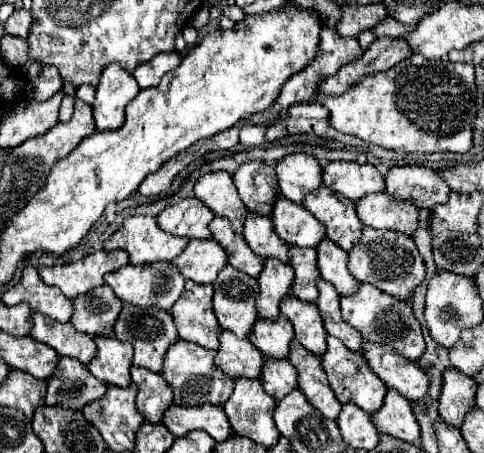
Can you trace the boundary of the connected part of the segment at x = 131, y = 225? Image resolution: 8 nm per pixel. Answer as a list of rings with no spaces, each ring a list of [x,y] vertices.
[[[133,215],[123,221],[123,227],[105,241],[107,251],[123,249],[129,253],[131,265],[173,261],[187,245],[189,239],[175,237],[157,227],[149,215]]]

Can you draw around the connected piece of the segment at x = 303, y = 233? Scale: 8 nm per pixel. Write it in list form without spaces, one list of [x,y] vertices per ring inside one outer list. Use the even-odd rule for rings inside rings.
[[[283,197],[275,201],[271,221],[275,233],[289,245],[315,247],[325,237],[323,225],[303,205],[295,205]]]

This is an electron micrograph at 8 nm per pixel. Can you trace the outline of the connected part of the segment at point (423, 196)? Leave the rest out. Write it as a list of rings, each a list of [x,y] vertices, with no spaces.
[[[405,165],[391,167],[385,175],[385,191],[397,199],[411,201],[413,205],[433,209],[439,203],[447,203],[449,187],[441,181],[441,175],[429,167]]]

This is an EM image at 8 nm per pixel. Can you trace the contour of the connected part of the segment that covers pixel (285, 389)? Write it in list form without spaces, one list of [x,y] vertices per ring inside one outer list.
[[[265,357],[261,369],[261,385],[273,399],[283,399],[291,389],[297,387],[295,367],[289,365],[287,359],[271,359]]]

